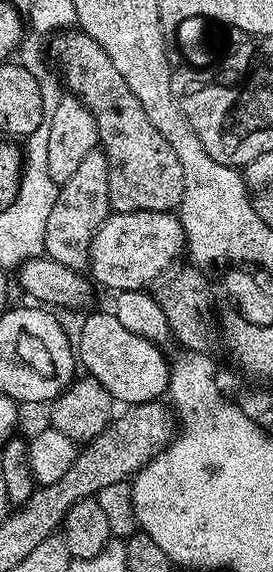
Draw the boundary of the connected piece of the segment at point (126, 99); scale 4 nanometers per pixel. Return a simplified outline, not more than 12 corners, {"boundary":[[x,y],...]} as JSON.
{"boundary":[[48,40],[95,117],[114,212],[173,211],[183,165],[99,41]]}

